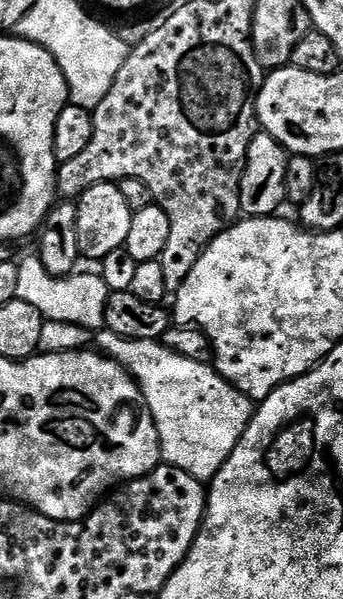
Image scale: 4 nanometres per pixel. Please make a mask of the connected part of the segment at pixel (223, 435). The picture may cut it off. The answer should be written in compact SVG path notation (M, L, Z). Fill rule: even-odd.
M105 331L106 352L138 383L151 409L161 442L161 458L191 477L212 481L223 469L255 410L254 400L235 389L208 363L171 353L156 339L135 341Z

